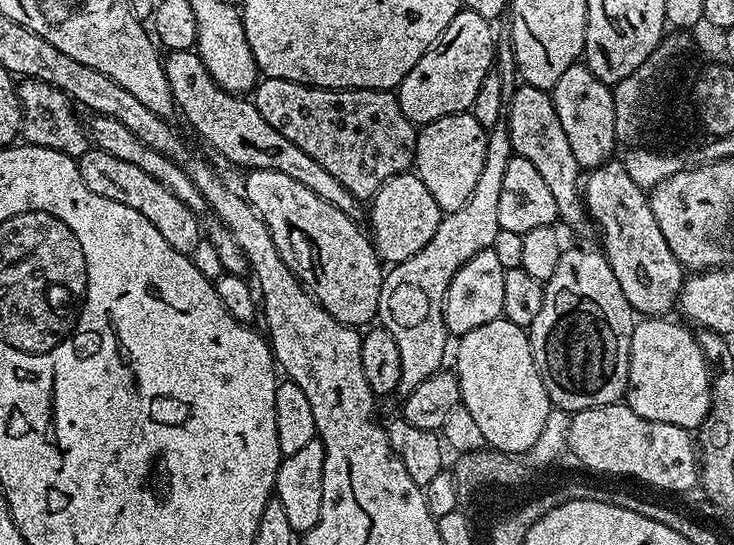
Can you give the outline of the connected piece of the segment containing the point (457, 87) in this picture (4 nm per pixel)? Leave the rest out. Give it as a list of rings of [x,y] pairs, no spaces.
[[[461,10],[446,26],[436,44],[418,58],[414,70],[402,78],[399,88],[395,89],[396,101],[402,106],[402,114],[412,124],[423,126],[438,118],[458,114],[471,109],[478,95],[482,78],[493,71],[497,37],[492,37],[493,21],[481,18],[479,14]]]

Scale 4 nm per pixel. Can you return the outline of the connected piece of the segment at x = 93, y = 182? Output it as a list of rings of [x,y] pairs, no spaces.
[[[95,146],[87,148],[78,158],[78,163],[82,182],[86,182],[87,188],[94,190],[94,194],[102,194],[102,198],[122,202],[130,206],[130,210],[138,210],[138,214],[142,214],[142,218],[146,218],[146,222],[150,222],[150,226],[154,226],[154,230],[158,230],[174,250],[190,254],[194,246],[200,244],[202,222],[200,224],[198,214],[190,210],[182,198],[174,198],[174,194],[170,194],[162,182],[146,174],[146,170],[131,162],[122,162],[122,158],[114,158],[114,154],[106,154],[106,150]]]

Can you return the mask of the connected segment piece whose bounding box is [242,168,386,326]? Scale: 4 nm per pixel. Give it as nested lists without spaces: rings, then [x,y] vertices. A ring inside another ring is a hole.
[[[254,168],[245,176],[248,177],[244,180],[242,195],[252,205],[253,210],[264,217],[282,262],[286,262],[286,266],[295,271],[300,283],[335,320],[353,326],[371,325],[378,316],[378,298],[382,294],[386,268],[371,242],[369,233],[365,229],[363,232],[353,217],[342,214],[338,206],[330,206],[330,202],[318,198],[314,190],[309,190],[302,186],[302,182],[297,182],[295,178],[289,178],[278,170]]]

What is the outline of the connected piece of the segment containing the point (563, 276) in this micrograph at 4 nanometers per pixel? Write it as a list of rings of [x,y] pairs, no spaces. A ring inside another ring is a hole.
[[[565,247],[562,258],[558,258],[558,267],[548,280],[543,281],[543,286],[542,310],[538,310],[538,318],[534,318],[527,333],[542,386],[546,386],[546,394],[553,405],[559,411],[571,414],[594,406],[621,403],[628,391],[630,346],[638,320],[603,251]]]

